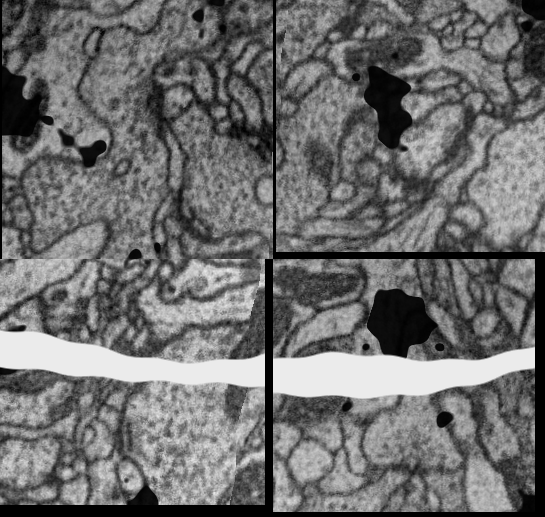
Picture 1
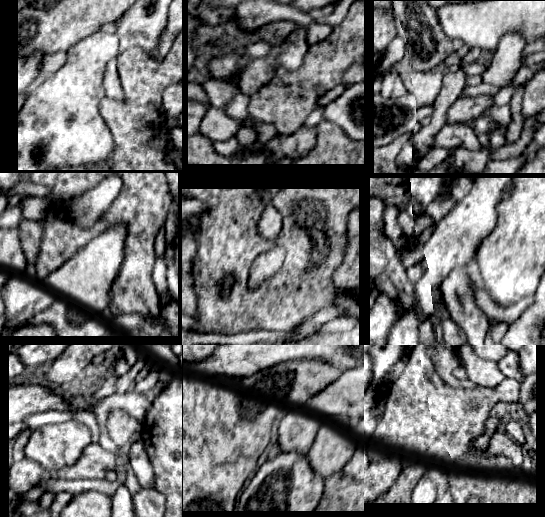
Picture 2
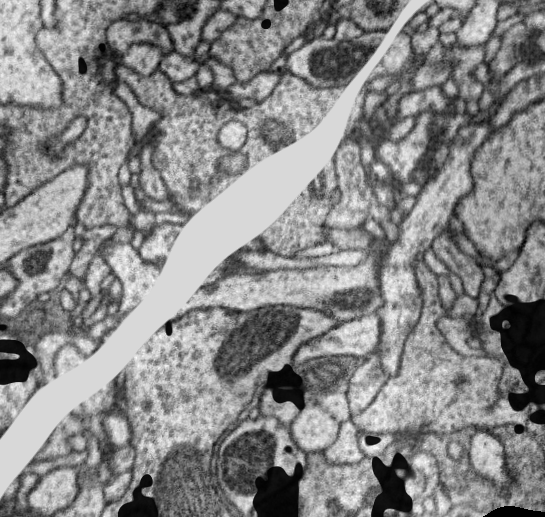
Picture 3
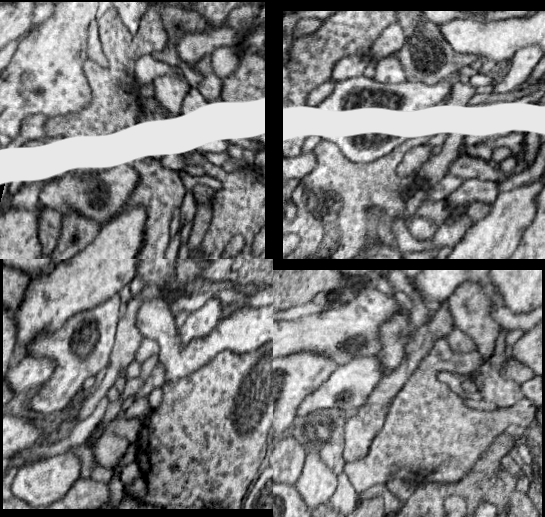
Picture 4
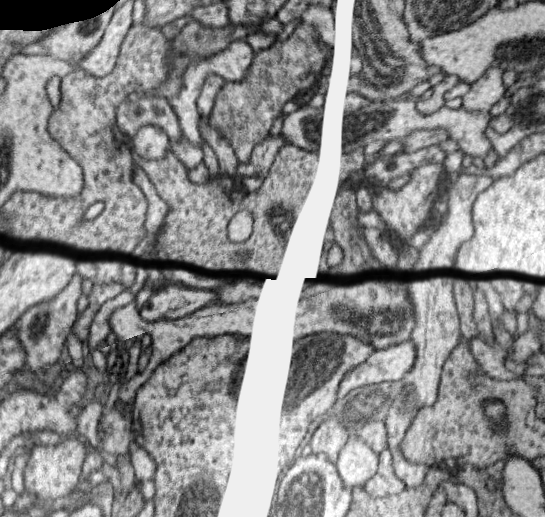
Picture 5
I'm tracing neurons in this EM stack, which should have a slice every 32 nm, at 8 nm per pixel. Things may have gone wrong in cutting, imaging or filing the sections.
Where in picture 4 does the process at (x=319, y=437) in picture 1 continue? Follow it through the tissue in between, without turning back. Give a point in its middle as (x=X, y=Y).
(x=333, y=455)

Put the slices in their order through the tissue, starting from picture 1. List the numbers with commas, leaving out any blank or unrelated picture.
1, 5, 3, 2, 4

